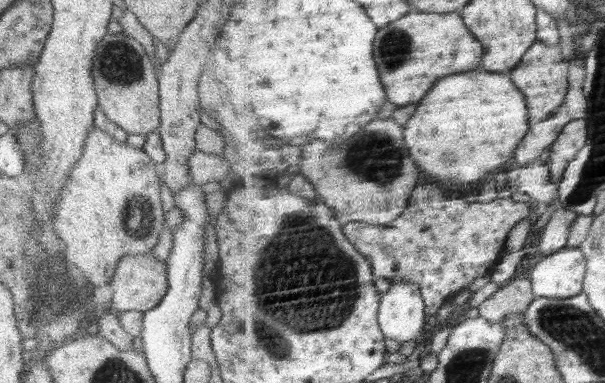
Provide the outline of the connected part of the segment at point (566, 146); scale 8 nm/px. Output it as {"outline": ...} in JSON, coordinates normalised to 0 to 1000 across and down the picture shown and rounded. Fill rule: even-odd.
{"outline":[[[970,311],[950,313],[934,329],[921,371],[914,373],[911,415],[904,426],[911,441],[911,465],[917,478],[931,475],[939,436],[970,379],[970,368],[974,368]]]}

